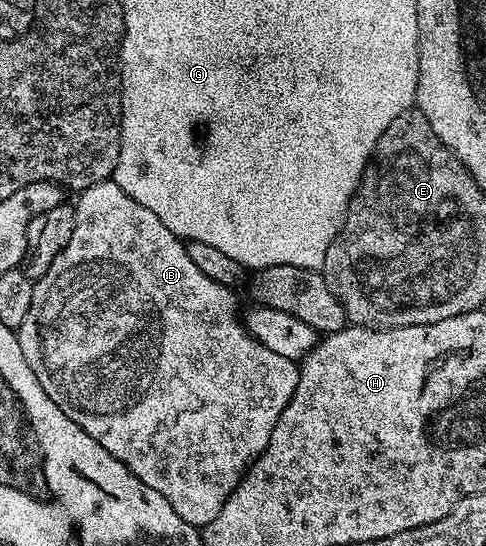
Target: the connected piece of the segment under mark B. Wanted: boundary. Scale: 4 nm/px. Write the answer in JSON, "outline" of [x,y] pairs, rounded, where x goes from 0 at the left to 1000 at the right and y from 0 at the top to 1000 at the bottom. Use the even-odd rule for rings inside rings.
{"outline":[[[220,330],[206,337],[189,337],[179,348],[167,350],[158,363],[160,370],[156,368],[152,377],[156,418],[148,425],[148,440],[140,440],[140,447],[132,447],[123,469],[115,469],[115,476],[107,476],[107,491],[99,491],[95,504],[70,516],[66,564],[58,564],[58,579],[49,579],[49,593],[41,593],[33,606],[41,645],[49,645],[49,659],[58,659],[58,674],[66,674],[66,681],[74,681],[74,696],[82,696],[82,711],[91,711],[91,718],[99,718],[99,725],[107,725],[107,733],[119,742],[123,755],[132,755],[132,762],[140,762],[140,769],[165,777],[165,784],[173,784],[173,791],[181,791],[181,799],[189,799],[189,806],[198,806],[198,813],[206,813],[224,832],[239,835],[239,842],[257,850],[290,883],[305,886],[305,894],[321,894],[321,901],[329,901],[329,908],[337,908],[337,916],[346,916],[346,923],[354,923],[354,930],[362,938],[362,945],[370,945],[370,952],[414,967],[436,952],[444,952],[453,930],[461,930],[469,908],[488,894],[490,883],[506,866],[514,848],[547,824],[551,806],[560,799],[560,784],[568,777],[568,769],[576,769],[576,755],[584,755],[593,733],[601,733],[601,722],[609,718],[615,665],[593,659],[593,652],[574,652],[570,645],[560,645],[543,630],[535,630],[535,623],[519,617],[506,606],[500,584],[494,581],[494,568],[490,575],[490,546],[481,540],[484,533],[461,520],[444,520],[444,513],[420,505],[420,498],[412,498],[412,491],[403,491],[395,469],[387,469],[383,443],[364,436],[342,416],[337,403],[329,403],[329,396],[321,396],[321,388],[296,381],[296,374],[280,374],[280,366],[272,366],[272,359],[263,359],[263,352],[255,352],[255,344],[247,344],[230,330]]]}

